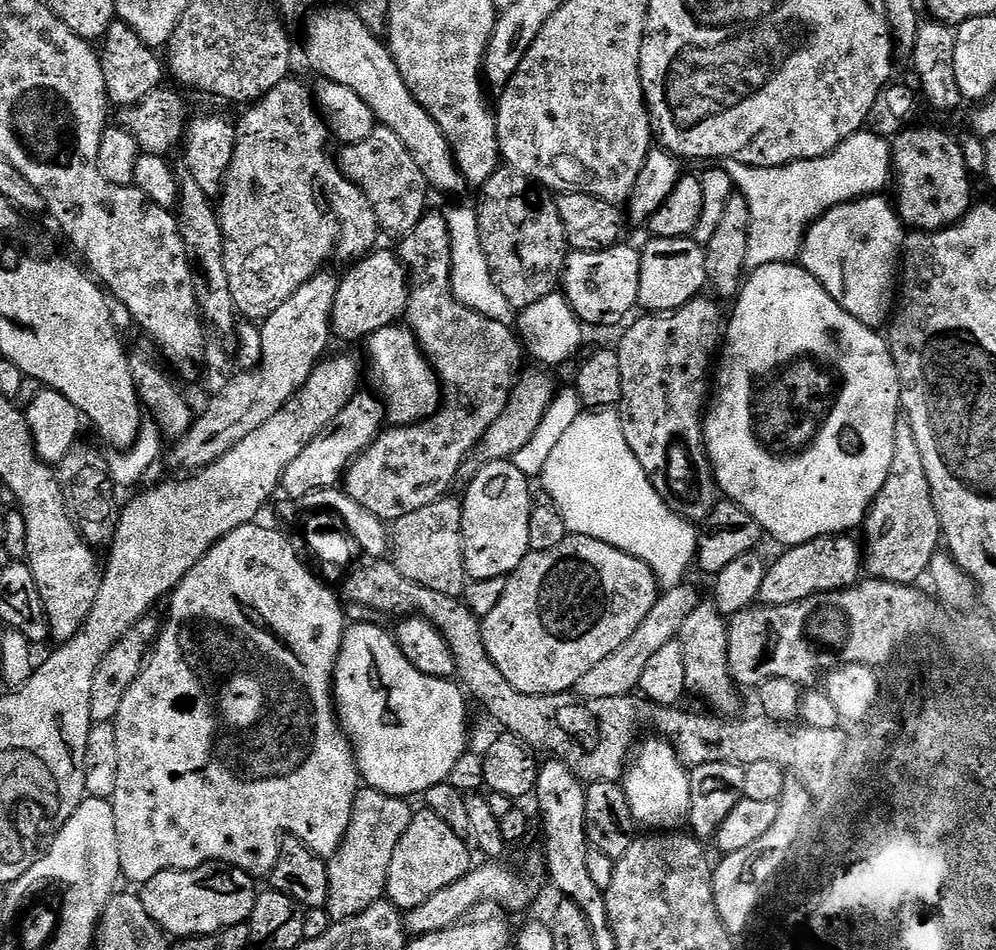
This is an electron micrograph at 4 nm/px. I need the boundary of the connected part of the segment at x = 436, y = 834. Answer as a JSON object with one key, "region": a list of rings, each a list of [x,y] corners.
{"region":[[[421,811],[413,815],[410,826],[406,826],[406,834],[402,834],[398,846],[394,846],[394,858],[390,858],[386,900],[401,910],[422,906],[426,898],[461,880],[474,864],[468,853],[469,841],[458,838],[437,814]]]}

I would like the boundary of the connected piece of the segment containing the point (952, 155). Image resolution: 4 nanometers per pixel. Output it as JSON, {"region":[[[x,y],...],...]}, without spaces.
{"region":[[[936,128],[901,131],[891,145],[896,196],[894,207],[909,229],[938,232],[948,228],[973,207],[972,184],[963,158],[962,144]]]}

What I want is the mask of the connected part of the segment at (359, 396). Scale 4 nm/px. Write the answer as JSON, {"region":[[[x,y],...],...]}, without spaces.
{"region":[[[365,390],[357,391],[356,397],[338,413],[338,418],[327,424],[310,442],[286,470],[280,479],[280,488],[287,499],[298,502],[306,494],[323,488],[335,488],[343,481],[348,467],[359,458],[380,435],[386,424],[386,408]]]}

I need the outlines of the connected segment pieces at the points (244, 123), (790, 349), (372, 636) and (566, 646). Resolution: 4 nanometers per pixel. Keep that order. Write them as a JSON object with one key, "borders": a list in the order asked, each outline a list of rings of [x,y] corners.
{"borders":[[[[295,78],[283,80],[278,86],[274,86],[274,90],[267,92],[262,100],[255,101],[248,110],[249,112],[241,118],[240,124],[238,120],[235,125],[234,158],[230,162],[230,170],[224,179],[224,190],[218,197],[218,215],[220,217],[220,229],[224,235],[226,278],[230,278],[230,294],[236,303],[236,311],[241,317],[248,316],[244,318],[256,318],[252,316],[263,318],[270,315],[274,310],[278,310],[278,306],[282,306],[282,302],[286,302],[286,298],[290,298],[290,294],[294,294],[294,290],[298,290],[298,286],[302,286],[311,276],[315,276],[317,272],[321,271],[327,265],[324,263],[331,256],[336,260],[348,260],[347,262],[355,262],[367,256],[369,252],[377,247],[378,225],[374,210],[370,206],[364,191],[344,173],[337,157],[333,153],[332,156],[328,153],[330,133],[327,124],[324,123],[323,116],[318,111],[318,105],[311,87],[307,88],[302,81],[295,80]]],[[[778,263],[772,265],[764,265],[760,269],[754,269],[750,275],[743,281],[742,287],[735,297],[736,305],[732,308],[732,321],[727,321],[726,335],[722,340],[722,355],[718,360],[718,371],[714,376],[714,395],[710,400],[710,407],[707,409],[704,417],[704,446],[708,450],[708,460],[712,463],[712,473],[716,475],[716,487],[727,499],[733,500],[738,506],[742,506],[742,510],[746,510],[746,514],[750,514],[750,518],[754,518],[754,522],[758,522],[758,526],[765,533],[768,532],[777,540],[778,543],[784,544],[788,548],[797,548],[800,544],[805,544],[811,540],[817,540],[823,536],[838,536],[841,534],[851,533],[851,528],[859,529],[863,525],[869,508],[876,500],[876,495],[882,490],[882,486],[888,477],[890,470],[890,462],[894,462],[894,434],[896,433],[896,420],[902,415],[900,407],[900,379],[896,373],[896,363],[892,357],[892,350],[888,346],[887,339],[877,329],[867,328],[862,322],[858,322],[858,318],[850,315],[844,307],[838,302],[834,302],[834,298],[830,298],[828,291],[811,276],[805,268],[800,267],[799,263]]],[[[353,623],[345,631],[332,675],[336,718],[356,753],[356,768],[367,787],[376,792],[385,792],[387,796],[419,797],[431,787],[445,783],[454,764],[469,747],[469,701],[459,683],[422,674],[422,670],[415,668],[402,654],[395,635],[391,631],[383,632],[382,629],[380,624]]],[[[569,534],[553,549],[529,551],[527,558],[508,577],[506,594],[502,594],[498,606],[483,617],[480,625],[486,654],[490,654],[494,666],[502,670],[502,678],[522,694],[571,693],[578,678],[598,666],[602,658],[614,654],[614,650],[646,622],[646,614],[650,614],[661,595],[662,589],[646,562],[606,542]]]]}

